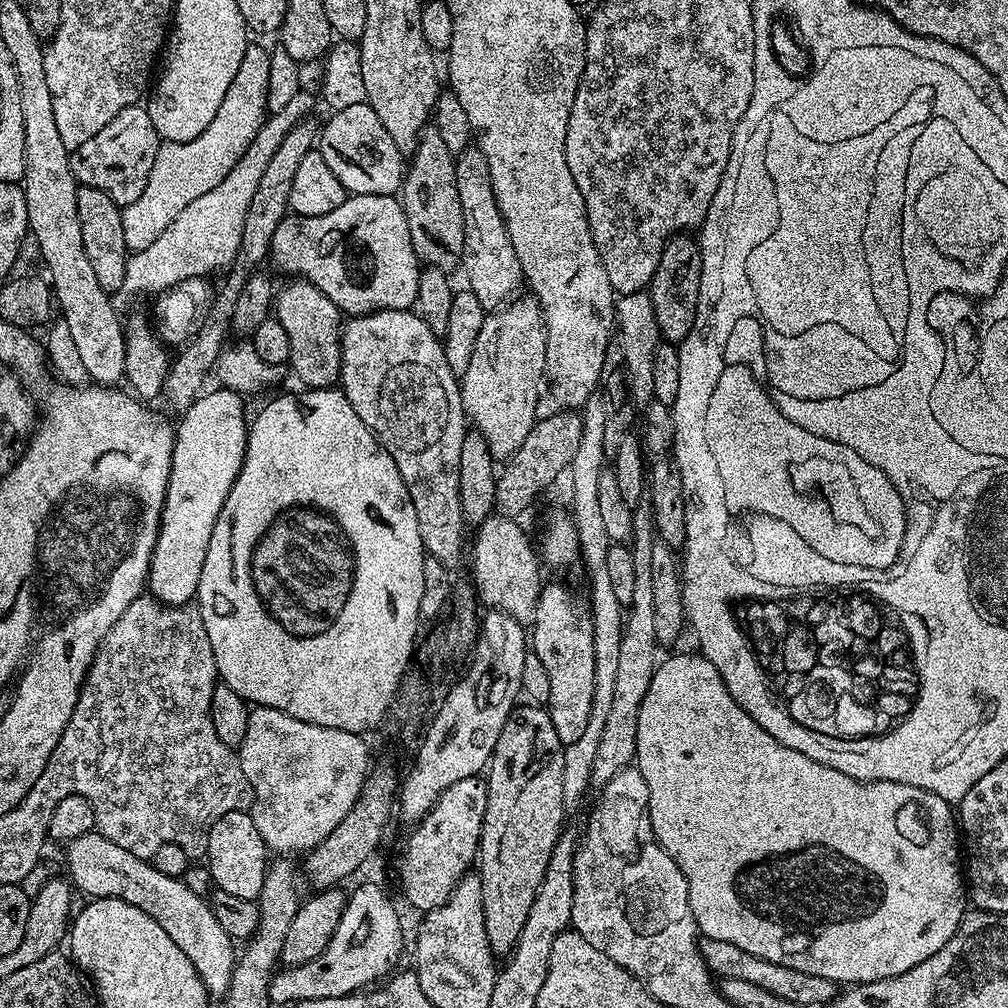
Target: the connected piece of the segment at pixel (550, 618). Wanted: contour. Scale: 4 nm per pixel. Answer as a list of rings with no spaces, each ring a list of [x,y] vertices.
[[[545,583],[540,590],[536,614],[530,621],[531,651],[538,654],[550,678],[550,698],[546,705],[550,722],[554,722],[554,731],[565,745],[585,733],[594,702],[594,634],[589,609],[583,606],[572,597],[566,585]]]

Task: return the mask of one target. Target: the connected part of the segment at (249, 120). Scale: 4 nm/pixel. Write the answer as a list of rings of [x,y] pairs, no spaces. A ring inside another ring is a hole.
[[[249,43],[246,54],[242,54],[242,63],[238,66],[238,74],[234,74],[234,82],[230,82],[230,90],[226,90],[226,98],[222,98],[222,106],[214,114],[210,126],[198,134],[190,142],[161,143],[158,154],[154,158],[154,170],[150,170],[150,178],[146,182],[146,190],[134,202],[123,205],[124,233],[129,253],[146,250],[156,241],[166,226],[198,198],[198,194],[206,194],[234,170],[242,154],[250,146],[250,142],[258,134],[262,122],[268,117],[268,87],[272,84],[272,60],[262,45]]]

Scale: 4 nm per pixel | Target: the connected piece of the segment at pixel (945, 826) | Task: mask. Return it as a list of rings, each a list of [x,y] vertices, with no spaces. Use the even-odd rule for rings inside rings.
[[[680,652],[677,656],[666,657],[665,660],[663,657],[657,663],[654,678],[650,678],[650,690],[646,690],[646,698],[642,698],[638,710],[638,734],[636,735],[634,766],[642,774],[642,778],[646,778],[648,813],[656,841],[667,850],[670,858],[674,858],[678,870],[682,870],[682,874],[688,883],[688,901],[690,902],[690,910],[696,919],[699,935],[709,940],[730,942],[730,946],[738,946],[741,950],[746,950],[746,954],[754,954],[754,958],[766,958],[775,964],[790,966],[790,970],[802,970],[802,974],[816,974],[818,978],[830,978],[837,986],[869,984],[886,978],[901,976],[906,974],[906,970],[914,970],[914,966],[918,966],[918,962],[926,962],[926,958],[930,958],[930,954],[938,954],[938,950],[942,950],[942,946],[946,946],[946,942],[950,942],[950,938],[954,938],[966,911],[966,876],[962,871],[962,840],[958,835],[958,820],[954,815],[953,805],[947,800],[938,798],[938,794],[930,794],[921,788],[906,786],[893,780],[855,780],[850,778],[850,774],[842,774],[842,770],[834,770],[822,762],[814,762],[814,758],[806,758],[806,754],[802,754],[798,750],[790,750],[790,746],[780,744],[778,738],[774,738],[765,728],[758,726],[758,722],[754,722],[754,718],[750,718],[750,714],[746,714],[746,710],[742,710],[742,706],[738,706],[735,698],[728,693],[728,687],[722,678],[722,674],[718,674],[718,666],[714,666],[714,662],[710,662],[702,654],[693,652]]]

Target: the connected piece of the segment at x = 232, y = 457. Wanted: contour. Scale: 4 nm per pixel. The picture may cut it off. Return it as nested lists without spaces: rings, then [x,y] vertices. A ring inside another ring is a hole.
[[[219,386],[213,387],[213,392],[205,391],[197,396],[196,401],[179,417],[178,423],[175,425],[176,441],[174,442],[174,450],[172,451],[172,465],[170,466],[170,482],[166,490],[166,498],[164,499],[164,509],[160,515],[160,533],[158,534],[158,542],[154,546],[154,554],[150,562],[150,570],[148,571],[147,591],[151,593],[155,599],[161,604],[187,604],[195,597],[196,587],[198,586],[198,578],[202,578],[202,562],[206,562],[206,550],[210,547],[210,536],[214,534],[214,522],[218,522],[218,514],[222,514],[222,506],[226,502],[226,498],[230,494],[230,486],[234,486],[234,482],[238,478],[238,474],[242,470],[242,462],[246,454],[246,446],[248,445],[248,430],[250,427],[249,417],[244,417],[244,404],[241,393],[232,392],[228,388]]]

